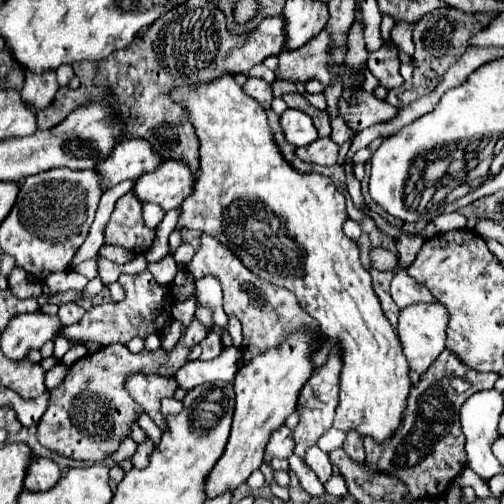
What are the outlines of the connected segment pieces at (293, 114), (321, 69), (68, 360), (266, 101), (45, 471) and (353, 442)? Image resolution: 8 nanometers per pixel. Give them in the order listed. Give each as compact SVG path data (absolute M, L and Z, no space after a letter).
M285 109L279 117L285 141L301 147L301 145L309 145L311 141L317 139L317 129L311 121L311 117L299 109Z
M321 31L317 37L313 37L307 45L295 49L295 51L283 51L279 53L279 67L275 69L275 77L279 81L311 81L319 79L323 85L331 81L329 75L329 37L325 31Z
M85 345L74 346L63 356L63 363L70 367L86 354L87 349Z
M249 77L247 83L243 85L243 91L245 91L249 97L253 97L263 109L271 107L271 101L273 101L271 85L265 83L263 79L253 79L253 77Z
M33 457L33 461L27 467L23 485L31 491L47 491L55 481L59 481L59 465L53 459L47 457Z
M347 431L347 439L343 443L343 451L347 451L349 457L353 457L355 461L363 461L365 459L365 447L363 447L363 435L359 431Z

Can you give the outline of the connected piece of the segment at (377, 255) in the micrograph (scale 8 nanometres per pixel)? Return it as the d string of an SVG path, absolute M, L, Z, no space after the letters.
M375 247L371 251L371 263L377 271L395 271L399 267L399 257L393 251L387 251L383 247Z

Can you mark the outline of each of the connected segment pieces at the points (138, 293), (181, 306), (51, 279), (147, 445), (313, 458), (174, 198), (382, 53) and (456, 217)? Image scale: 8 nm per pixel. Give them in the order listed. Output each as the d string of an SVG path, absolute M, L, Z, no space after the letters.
M143 271L137 275L121 275L119 283L127 291L127 297L123 301L91 307L79 323L69 325L69 327L61 327L59 337L65 337L71 343L93 341L99 345L109 345L109 343L129 343L133 337L145 339L151 333L161 333L161 329L169 321L169 311L163 309L161 305L153 305L153 291L163 291L169 287L155 285L155 279L151 277L149 271Z
M189 299L189 301L185 301L185 303L173 303L171 315L173 315L175 319L179 319L183 325L189 325L191 319L193 319L195 307L197 307L197 301L195 301L195 299Z
M68 270L61 273L52 273L42 284L42 291L46 294L53 294L56 292L64 292L67 290L77 290L82 292L88 283L88 279L83 275Z
M147 439L145 443L141 443L139 445L139 449L135 451L135 455L133 455L133 459L131 459L131 463L133 463L133 467L137 467L137 469L143 469L143 467L147 467L149 465L149 457L151 457L151 451L153 451L153 443L151 443L151 439Z
M311 447L309 451L307 451L307 465L315 471L315 475L319 477L319 479L329 479L331 477L331 473L333 473L333 467L331 467L331 463L329 463L329 455L325 453L325 451L321 451L319 447Z
M163 161L155 171L143 173L133 183L133 193L141 203L157 203L165 213L179 207L191 195L195 179L181 161Z
M383 43L379 51L369 55L367 67L387 89L395 89L403 85L403 77L399 75L399 57L395 45Z
M449 213L449 215L439 215L437 219L433 219L433 225L437 227L439 233L445 233L451 229L465 229L467 219L461 213Z

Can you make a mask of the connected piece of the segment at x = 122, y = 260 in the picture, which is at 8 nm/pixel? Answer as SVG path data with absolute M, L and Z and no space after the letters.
M115 245L102 246L99 254L118 265L123 265L134 257L130 251Z

